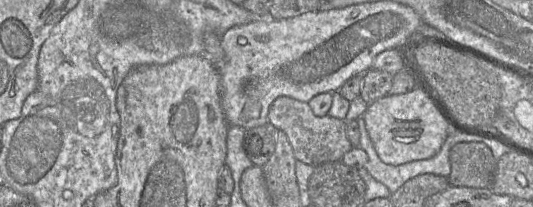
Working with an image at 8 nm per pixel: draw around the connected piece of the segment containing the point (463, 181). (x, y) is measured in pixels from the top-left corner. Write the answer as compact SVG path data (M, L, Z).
M461 141L449 154L450 186L490 188L497 168L497 159L484 142Z

